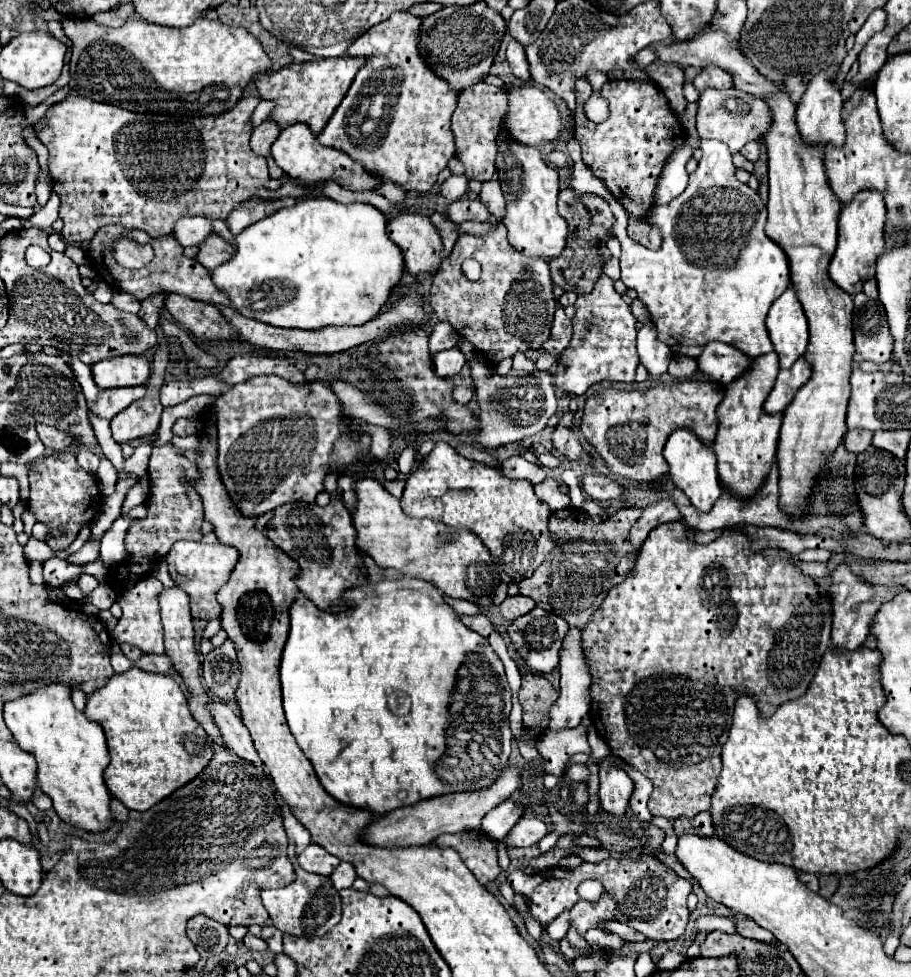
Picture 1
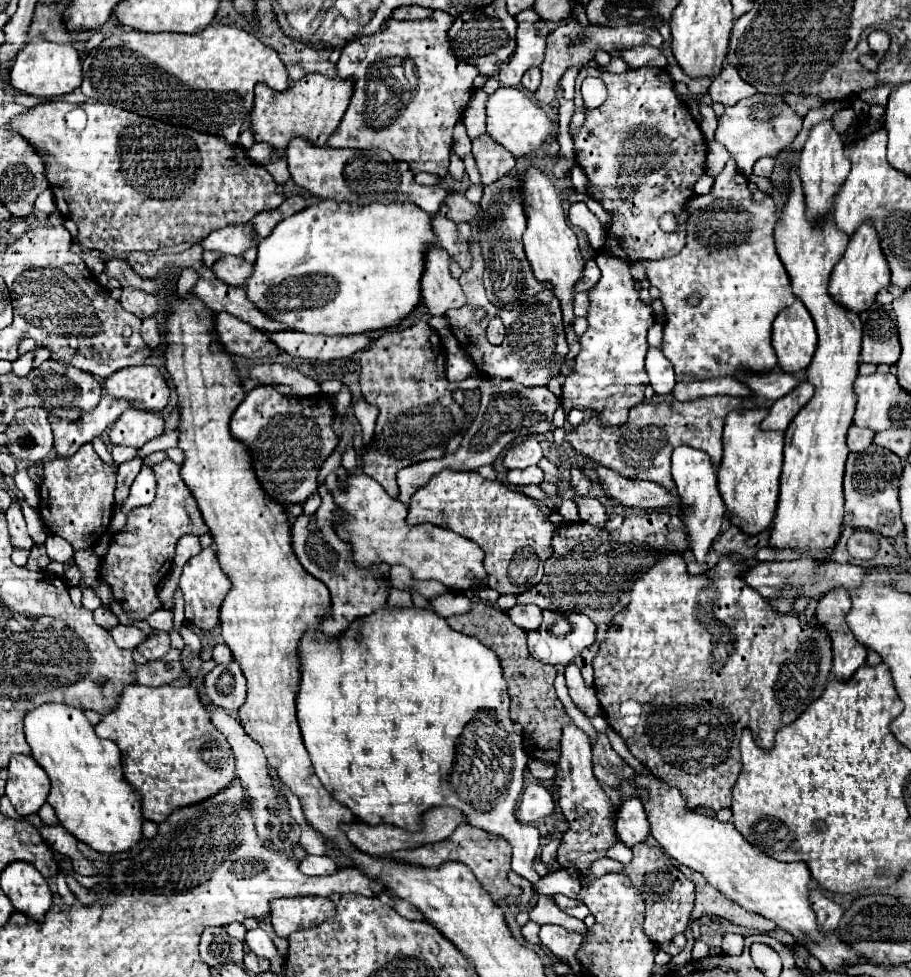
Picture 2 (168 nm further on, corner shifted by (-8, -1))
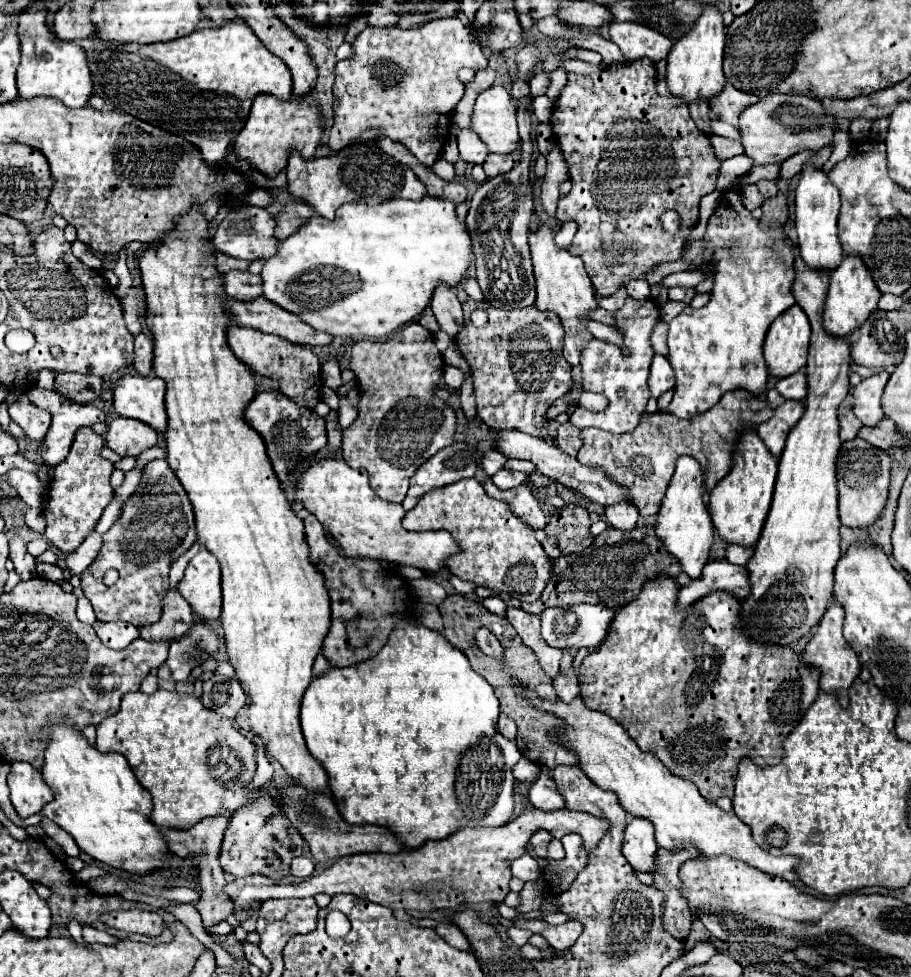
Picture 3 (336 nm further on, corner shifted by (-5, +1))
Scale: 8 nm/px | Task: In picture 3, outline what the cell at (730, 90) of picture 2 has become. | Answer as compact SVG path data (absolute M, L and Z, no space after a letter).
M726 83L724 89L722 89L722 93L718 93L716 97L710 99L710 111L718 119L722 119L722 121L726 121L726 123L730 123L734 127L738 127L740 109L744 109L744 105L752 105L756 101L758 101L756 95L738 91L730 83Z

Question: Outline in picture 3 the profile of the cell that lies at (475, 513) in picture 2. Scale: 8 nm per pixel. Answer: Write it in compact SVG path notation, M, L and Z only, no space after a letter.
M474 477L428 491L418 505L406 513L402 525L408 531L444 529L452 533L462 551L446 561L448 569L460 579L508 593L522 603L536 601L550 579L552 559L536 541L534 529L516 517L508 503L490 499L482 483Z

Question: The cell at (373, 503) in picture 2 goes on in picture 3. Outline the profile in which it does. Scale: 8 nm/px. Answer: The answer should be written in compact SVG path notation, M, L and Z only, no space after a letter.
M342 459L312 463L298 479L296 489L296 499L304 501L304 507L318 517L324 531L340 545L346 557L368 557L436 573L446 565L446 559L460 553L460 545L448 531L406 531L402 527L406 513L402 504L382 501L370 489L368 473L352 469Z

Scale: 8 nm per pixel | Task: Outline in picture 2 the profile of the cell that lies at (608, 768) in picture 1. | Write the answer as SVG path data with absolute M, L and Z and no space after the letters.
M639 797L625 799L617 813L617 837L629 849L645 843L649 835L649 821Z

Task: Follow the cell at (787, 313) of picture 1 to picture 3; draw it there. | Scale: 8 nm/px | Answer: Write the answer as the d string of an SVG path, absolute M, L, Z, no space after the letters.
M792 305L770 325L764 341L764 357L774 377L788 377L806 367L810 323L806 313Z

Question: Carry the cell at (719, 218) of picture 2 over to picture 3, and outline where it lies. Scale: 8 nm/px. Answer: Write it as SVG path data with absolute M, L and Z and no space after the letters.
M728 189L728 191L722 193L722 201L716 205L714 213L712 213L710 219L708 219L704 237L700 237L700 239L696 239L696 241L686 239L686 247L684 247L684 251L682 251L682 259L688 261L688 263L692 263L692 261L694 261L696 257L700 257L700 255L708 257L708 259L710 259L710 265L712 265L710 277L714 279L714 287L712 287L712 291L710 291L710 301L708 301L702 309L684 309L678 317L674 317L674 319L668 323L668 357L666 357L666 359L670 361L670 365L672 365L672 369L674 369L674 375L676 375L674 399L672 399L670 407L668 407L670 413L674 413L674 415L680 417L680 419L688 419L688 417L694 417L694 415L698 415L698 413L702 413L702 411L708 411L726 391L732 391L732 389L748 389L750 393L760 395L760 393L766 389L766 383L768 383L768 365L766 365L764 355L762 355L762 345L764 345L766 331L768 331L770 323L772 323L780 313L784 313L788 307L792 307L792 305L796 303L794 297L792 297L792 291L790 291L792 281L794 281L794 251L792 251L792 249L794 249L794 245L792 245L792 241L788 239L788 235L784 233L782 227L762 227L762 225L760 225L760 219L756 219L756 217L742 205L742 197L740 197L740 191L738 191L738 189Z

